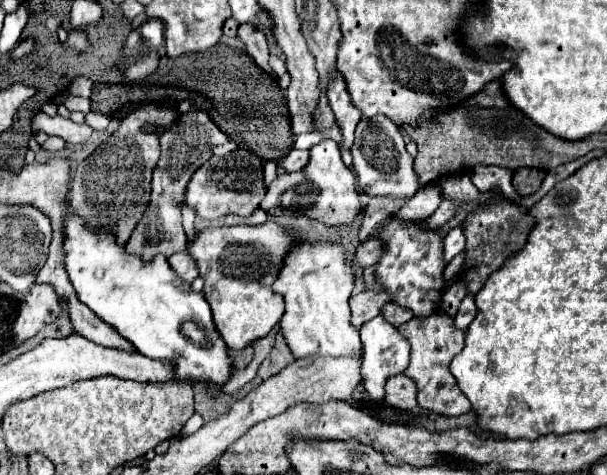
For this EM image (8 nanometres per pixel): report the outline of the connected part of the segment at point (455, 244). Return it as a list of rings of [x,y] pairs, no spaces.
[[[454,227],[446,239],[444,239],[444,249],[448,249],[448,259],[446,263],[450,263],[460,251],[462,251],[462,231],[458,231],[458,227]]]

